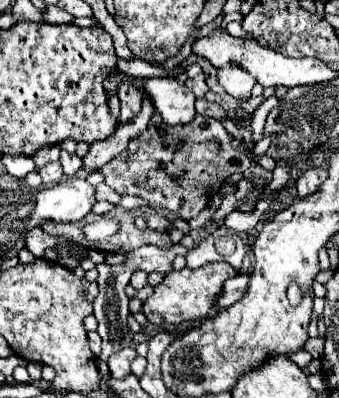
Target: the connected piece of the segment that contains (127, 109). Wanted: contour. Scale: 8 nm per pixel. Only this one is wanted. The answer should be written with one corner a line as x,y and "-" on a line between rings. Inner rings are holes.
123,82
117,90
117,96
121,100
121,114
119,120
127,122
131,120
139,110
141,110
141,102
143,102
143,94
129,82

